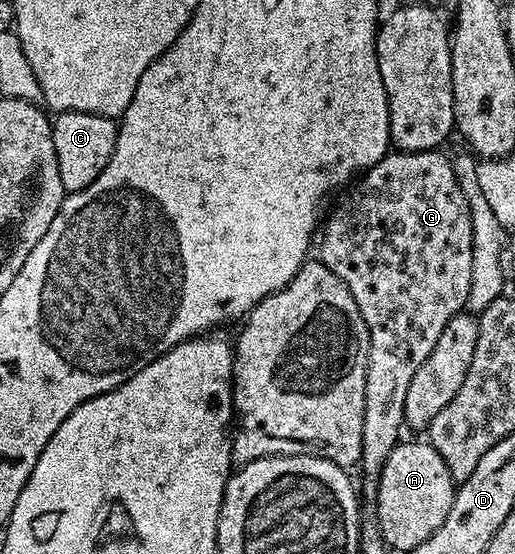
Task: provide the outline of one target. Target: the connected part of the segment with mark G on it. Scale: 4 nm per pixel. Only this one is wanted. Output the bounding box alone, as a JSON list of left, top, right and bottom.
[320,150,473,501]

